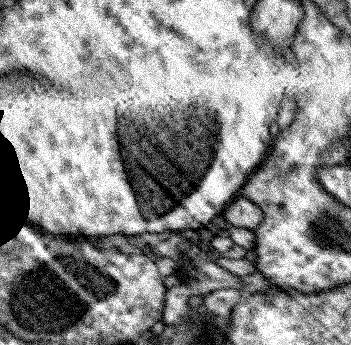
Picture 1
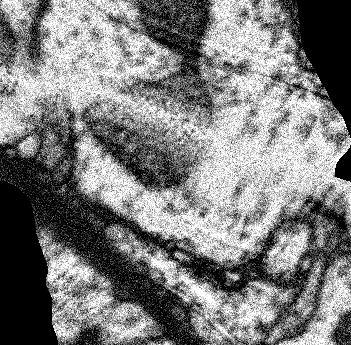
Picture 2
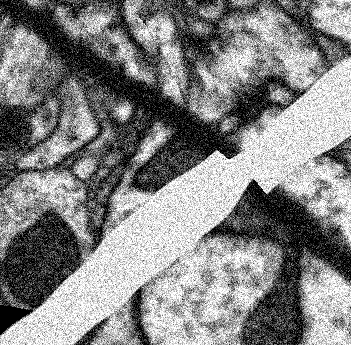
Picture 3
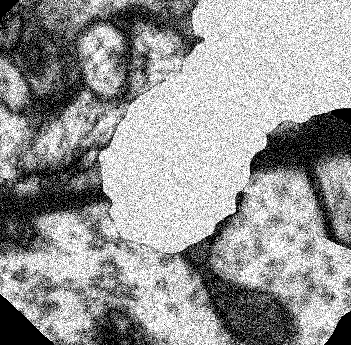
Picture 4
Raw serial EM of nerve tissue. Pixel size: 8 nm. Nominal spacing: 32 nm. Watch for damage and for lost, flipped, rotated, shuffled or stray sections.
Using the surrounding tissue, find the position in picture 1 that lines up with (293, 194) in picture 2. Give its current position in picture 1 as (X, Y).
(234, 20)

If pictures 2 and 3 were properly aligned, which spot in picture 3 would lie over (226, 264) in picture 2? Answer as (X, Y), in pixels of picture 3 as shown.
(271, 111)

